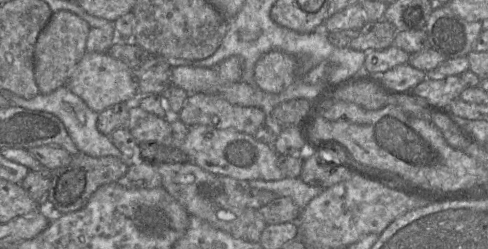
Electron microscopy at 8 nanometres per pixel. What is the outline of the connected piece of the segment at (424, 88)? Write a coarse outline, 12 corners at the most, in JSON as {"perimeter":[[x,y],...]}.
{"perimeter":[[459,76],[427,78],[410,92],[432,107],[448,106],[463,90]]}

